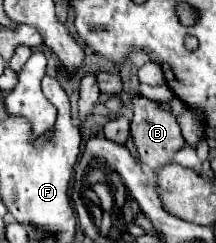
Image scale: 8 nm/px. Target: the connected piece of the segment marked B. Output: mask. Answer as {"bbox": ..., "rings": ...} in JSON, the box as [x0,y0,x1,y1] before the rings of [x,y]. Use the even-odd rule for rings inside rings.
{"bbox":[130,97,184,171],"rings":[[[136,97],[132,101],[134,105],[134,117],[132,117],[132,125],[130,125],[130,135],[134,139],[134,145],[138,149],[138,155],[140,155],[140,161],[150,167],[152,171],[168,165],[174,157],[176,151],[182,149],[184,145],[184,137],[180,133],[180,125],[178,121],[174,119],[172,113],[168,111],[162,111],[154,101],[146,99],[146,97]]]}

